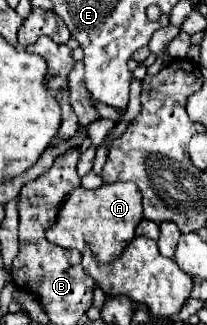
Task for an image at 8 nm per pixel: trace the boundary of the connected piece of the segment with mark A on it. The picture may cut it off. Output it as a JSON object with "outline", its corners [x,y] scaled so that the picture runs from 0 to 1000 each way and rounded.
{"outline":[[[546,560],[498,566],[469,585],[372,578],[353,597],[304,622],[295,652],[266,689],[227,708],[227,738],[295,763],[382,763],[401,751],[440,757],[440,775],[478,812],[546,806],[594,782],[594,763],[652,732],[652,702],[691,671],[681,640],[681,597],[643,560]]]}

